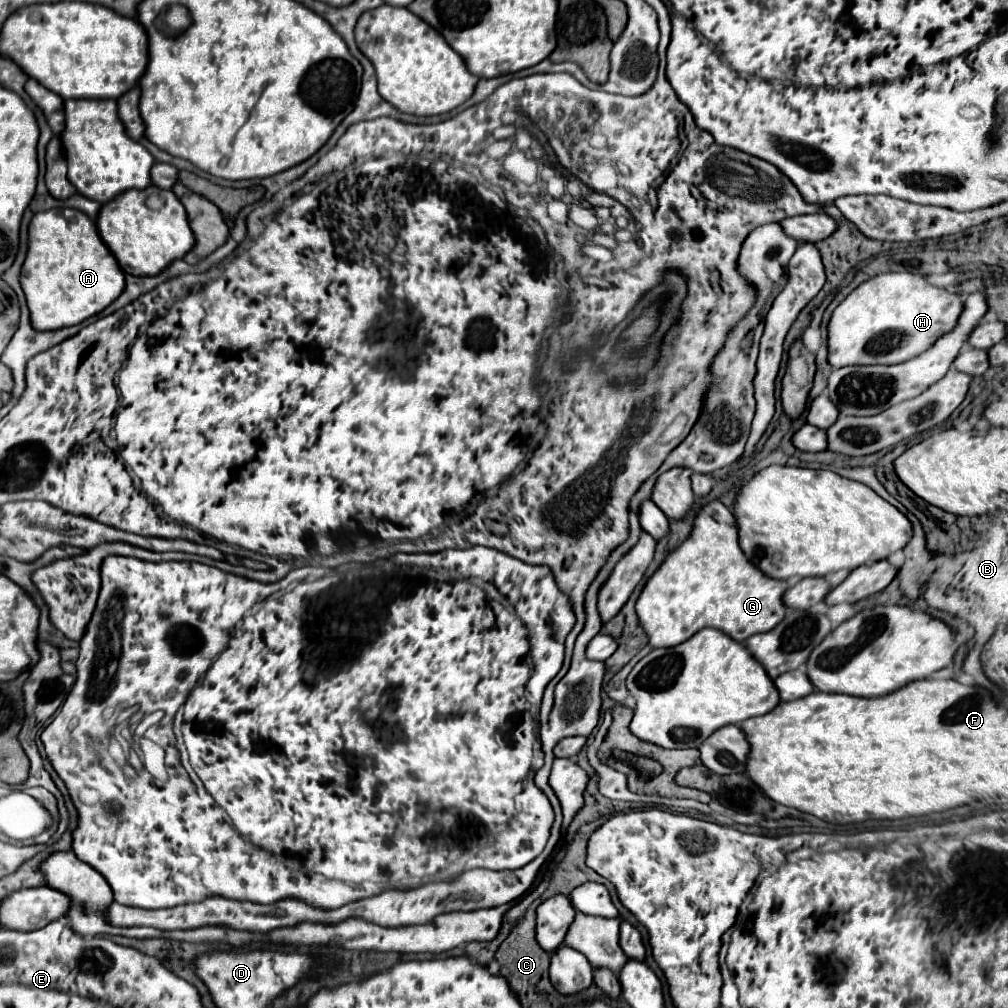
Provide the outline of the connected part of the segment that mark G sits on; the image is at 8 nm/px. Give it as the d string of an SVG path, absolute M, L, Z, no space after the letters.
M715 499L703 505L703 509L695 517L691 535L675 551L671 551L661 563L661 567L647 579L635 609L651 647L675 647L687 641L703 627L719 629L735 641L743 643L751 635L771 631L773 627L777 627L777 623L781 623L787 611L783 603L785 589L785 581L765 577L753 563L747 561L737 543L737 525L733 513L721 501Z

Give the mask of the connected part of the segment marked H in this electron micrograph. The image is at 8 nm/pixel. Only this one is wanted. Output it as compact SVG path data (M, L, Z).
M881 273L861 283L833 311L827 325L827 361L833 367L903 363L951 331L961 311L963 303L959 295L933 287L927 277Z

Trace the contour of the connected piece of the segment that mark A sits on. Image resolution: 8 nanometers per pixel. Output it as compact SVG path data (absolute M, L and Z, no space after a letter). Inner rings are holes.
M49 209L31 219L29 249L19 281L37 331L79 325L109 307L125 287L125 275L101 241L95 223L77 209Z

